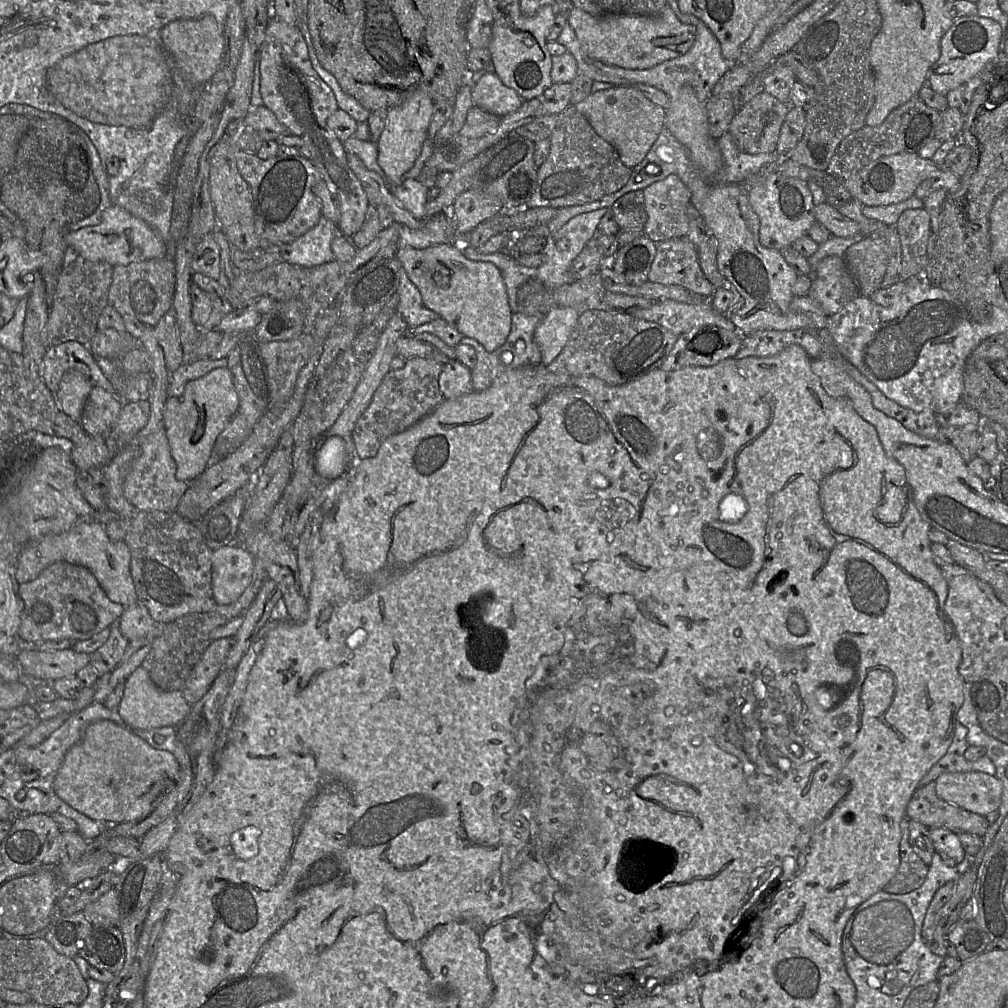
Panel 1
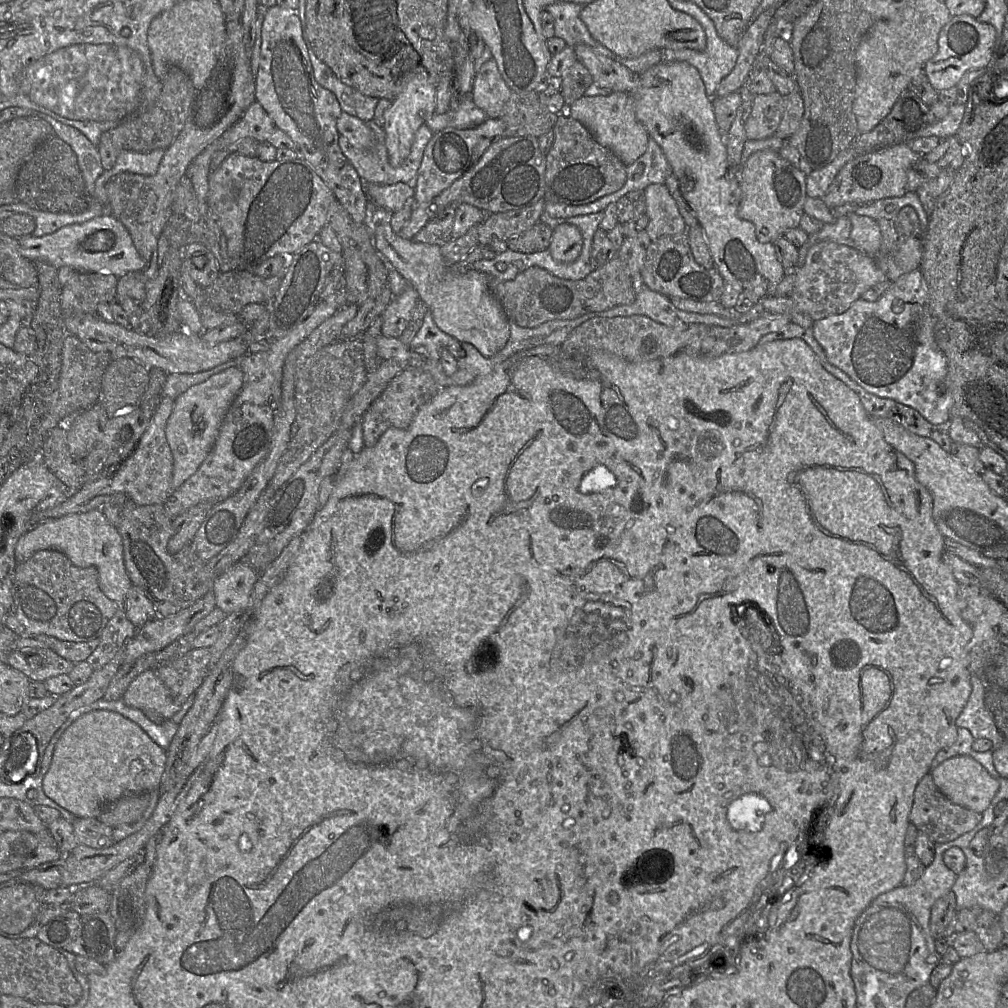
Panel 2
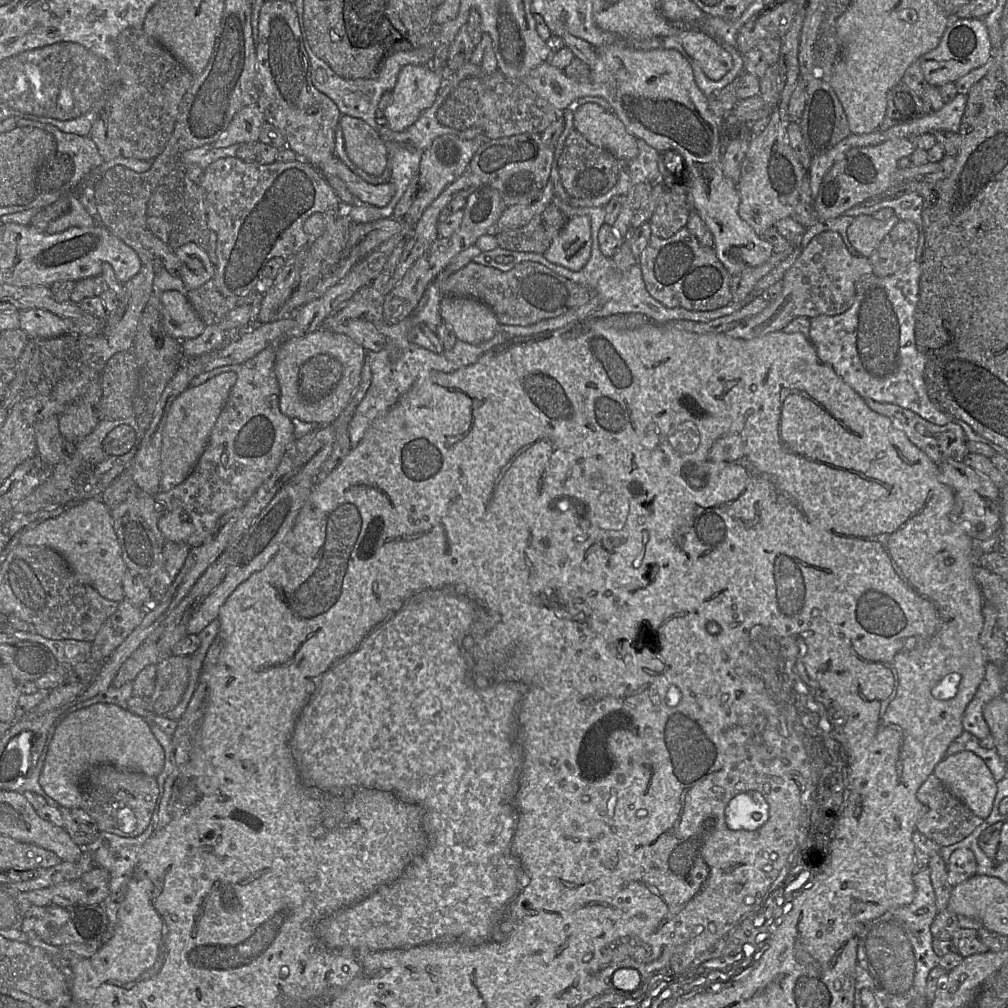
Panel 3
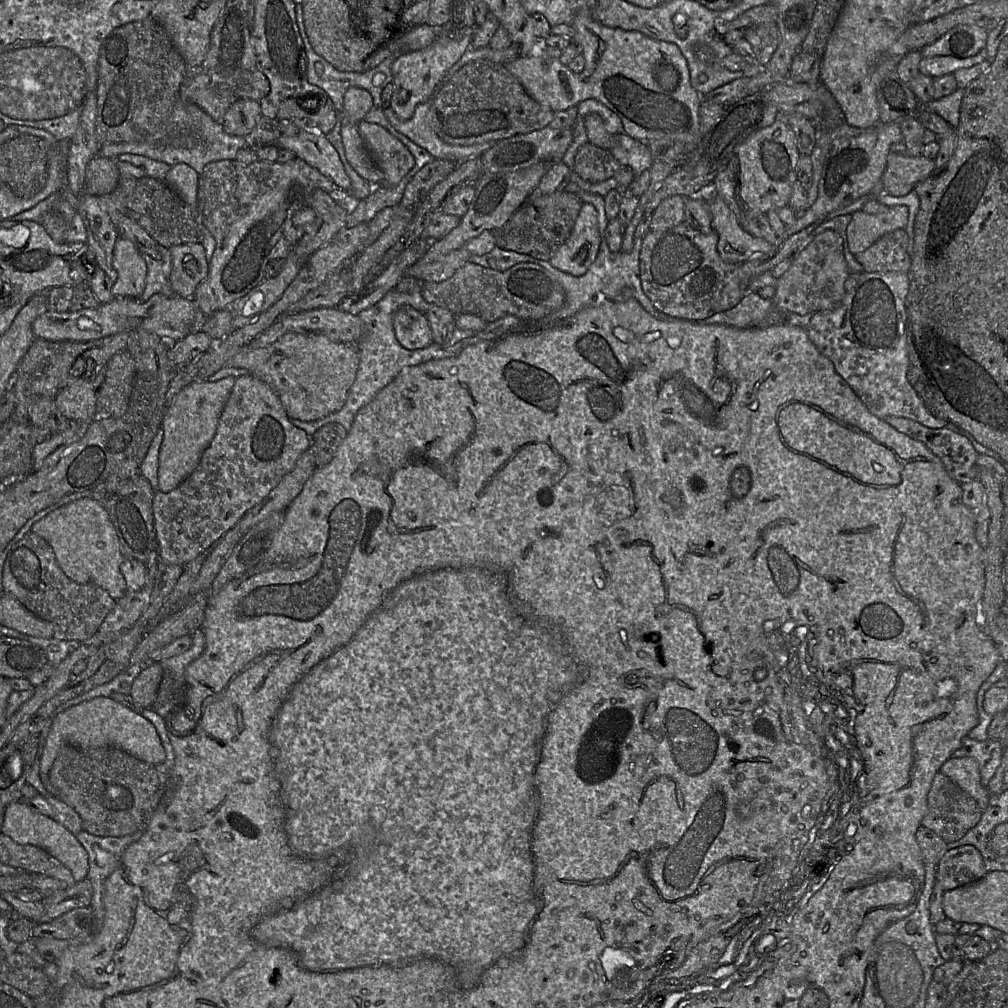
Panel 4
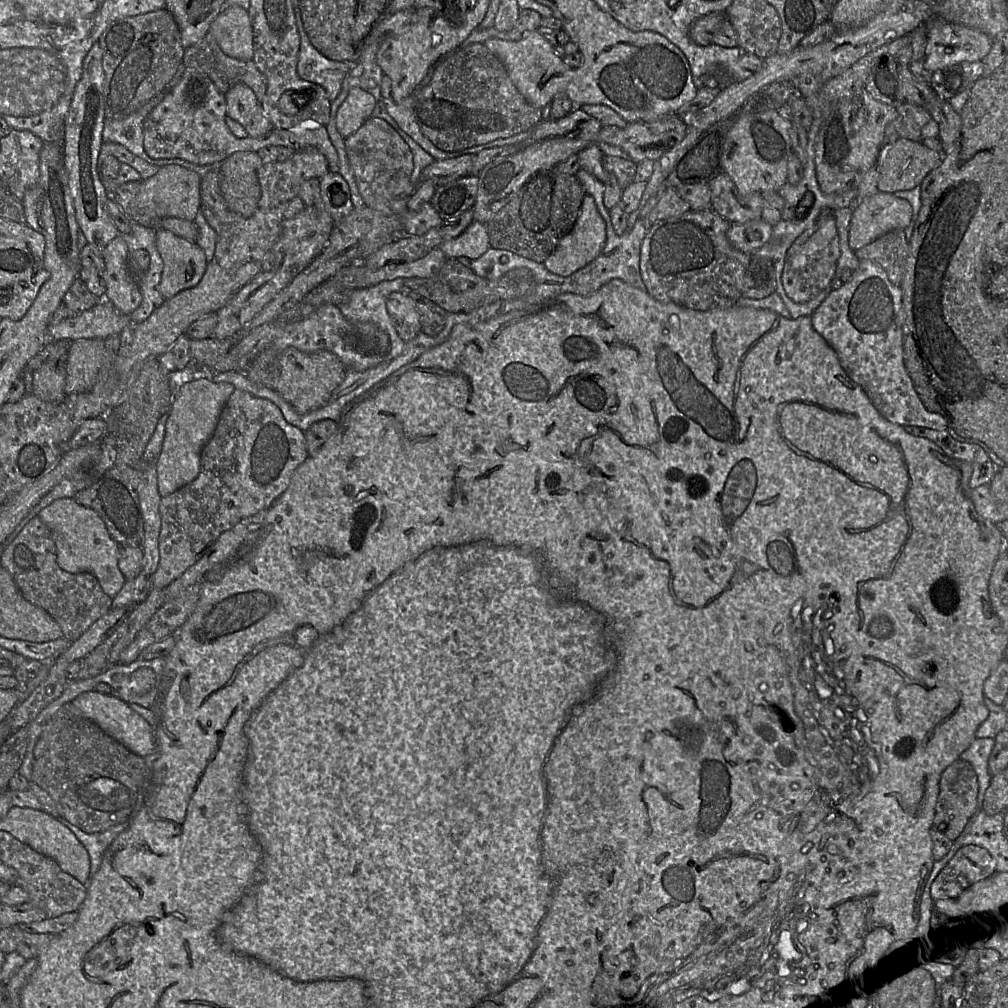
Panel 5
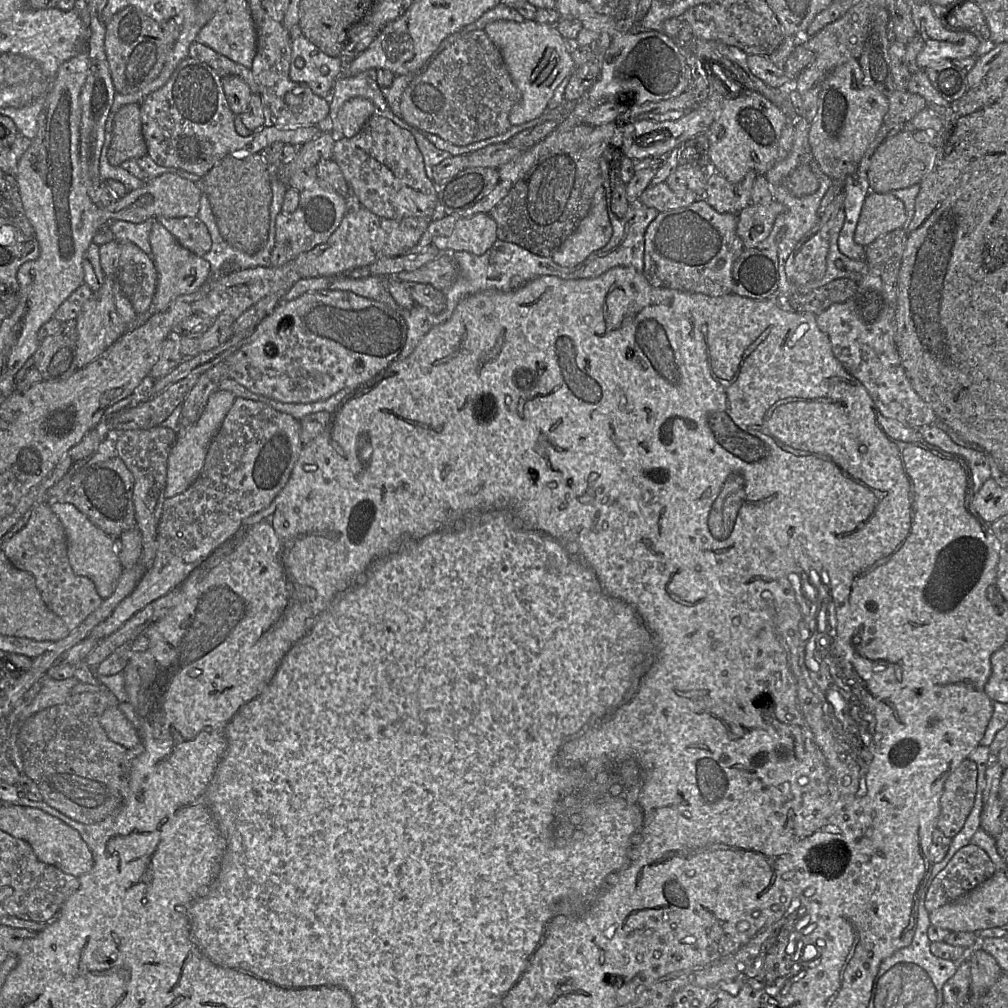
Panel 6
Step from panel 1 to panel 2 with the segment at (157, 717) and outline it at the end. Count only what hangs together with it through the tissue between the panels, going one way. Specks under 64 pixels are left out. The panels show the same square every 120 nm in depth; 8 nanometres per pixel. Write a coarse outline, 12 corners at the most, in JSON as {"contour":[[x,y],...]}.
{"contour":[[155,669],[138,675],[122,699],[171,720],[181,708]]}

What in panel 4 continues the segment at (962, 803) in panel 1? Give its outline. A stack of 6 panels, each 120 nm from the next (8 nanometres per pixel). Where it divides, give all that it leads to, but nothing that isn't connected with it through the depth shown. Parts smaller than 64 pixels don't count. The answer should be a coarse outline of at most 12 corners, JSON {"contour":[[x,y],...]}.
{"contour":[[950,757],[939,771],[982,811],[990,793],[974,758]]}

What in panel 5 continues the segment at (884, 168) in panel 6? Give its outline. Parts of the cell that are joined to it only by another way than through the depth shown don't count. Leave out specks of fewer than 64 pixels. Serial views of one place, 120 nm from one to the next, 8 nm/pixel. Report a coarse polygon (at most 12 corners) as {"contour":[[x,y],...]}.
{"contour":[[899,138],[881,148],[879,192],[920,186],[942,153]]}

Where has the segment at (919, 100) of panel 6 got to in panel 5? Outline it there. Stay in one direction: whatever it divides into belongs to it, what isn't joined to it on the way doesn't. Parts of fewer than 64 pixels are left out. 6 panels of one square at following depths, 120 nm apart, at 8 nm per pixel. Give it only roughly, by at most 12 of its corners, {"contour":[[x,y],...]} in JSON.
{"contour":[[906,101],[887,125],[881,148],[899,138],[921,142],[932,118],[924,107]]}

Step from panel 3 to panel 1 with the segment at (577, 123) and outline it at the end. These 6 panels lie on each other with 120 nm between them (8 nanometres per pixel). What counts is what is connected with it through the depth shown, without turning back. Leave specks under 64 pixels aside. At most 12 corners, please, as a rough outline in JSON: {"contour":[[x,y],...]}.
{"contour":[[632,86],[592,93],[575,108],[630,169],[665,110]]}

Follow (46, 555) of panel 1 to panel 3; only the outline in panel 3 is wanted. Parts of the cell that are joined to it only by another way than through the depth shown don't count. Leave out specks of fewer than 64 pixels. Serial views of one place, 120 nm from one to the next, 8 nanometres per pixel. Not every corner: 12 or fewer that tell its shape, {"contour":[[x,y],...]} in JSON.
{"contour":[[100,498],[23,532],[60,553],[79,584],[125,599],[110,509]]}

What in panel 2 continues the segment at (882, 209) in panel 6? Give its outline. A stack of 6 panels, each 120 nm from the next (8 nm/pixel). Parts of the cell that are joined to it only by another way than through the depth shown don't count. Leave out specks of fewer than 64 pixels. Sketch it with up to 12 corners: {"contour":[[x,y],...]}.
{"contour":[[855,212],[847,216],[856,249],[878,255],[882,234],[877,220]]}

